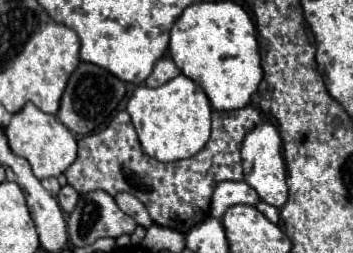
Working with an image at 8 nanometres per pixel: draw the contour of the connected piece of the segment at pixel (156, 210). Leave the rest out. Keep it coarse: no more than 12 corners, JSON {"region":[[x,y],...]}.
{"region":[[253,107],[213,111],[189,159],[143,153],[129,113],[79,139],[79,195],[127,191],[153,223],[187,233],[219,181],[243,179]]}

